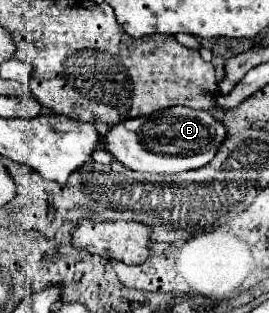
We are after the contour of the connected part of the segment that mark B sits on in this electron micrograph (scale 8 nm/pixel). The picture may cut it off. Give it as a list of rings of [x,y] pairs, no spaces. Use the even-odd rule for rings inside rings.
[[[172,106],[150,116],[128,118],[112,126],[102,138],[102,148],[110,152],[114,160],[118,160],[130,170],[162,176],[162,174],[182,174],[208,164],[224,138],[226,128],[222,126],[222,122],[214,120],[210,112]]]

